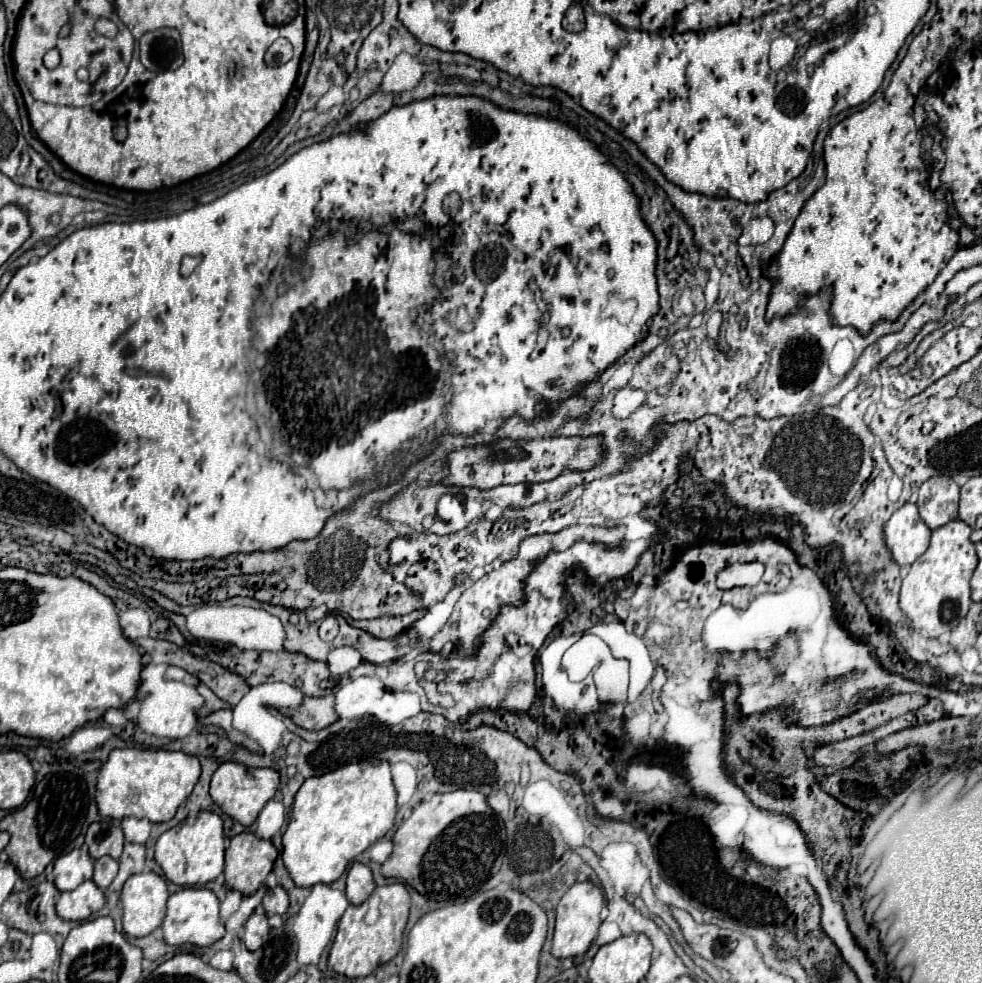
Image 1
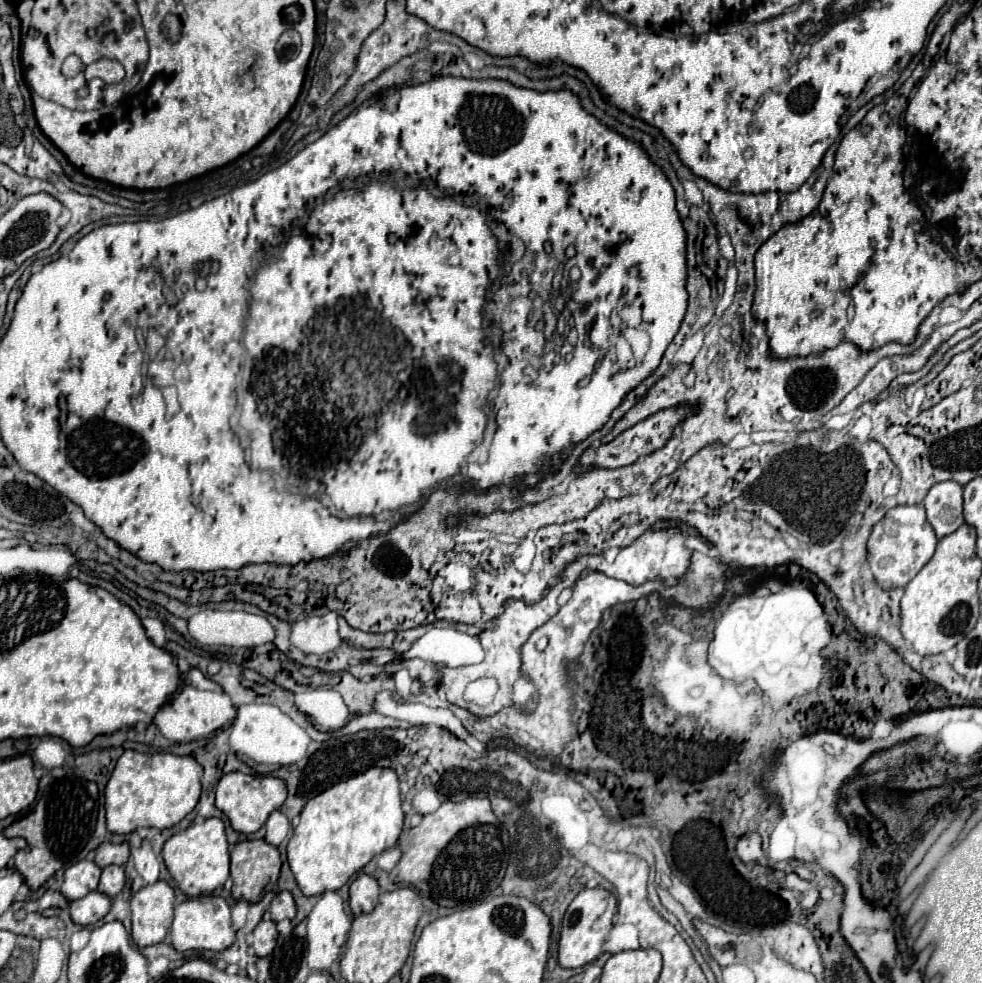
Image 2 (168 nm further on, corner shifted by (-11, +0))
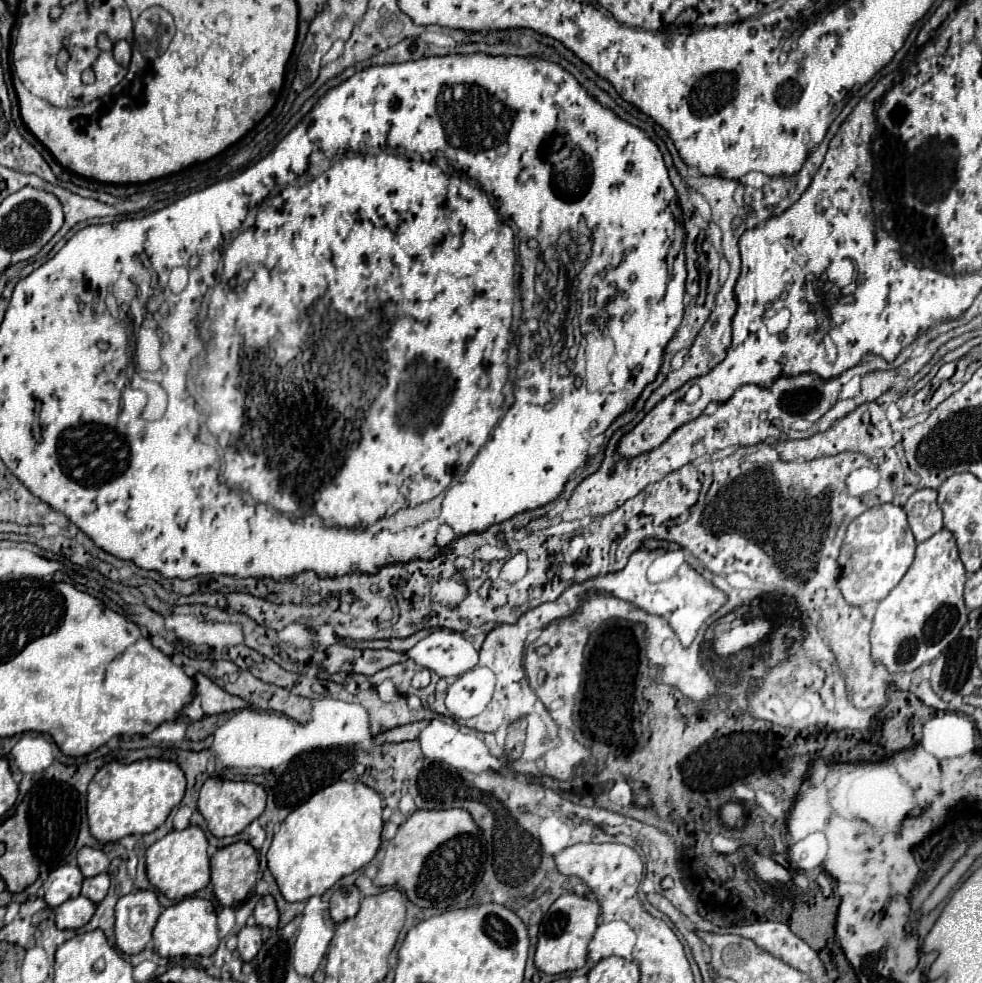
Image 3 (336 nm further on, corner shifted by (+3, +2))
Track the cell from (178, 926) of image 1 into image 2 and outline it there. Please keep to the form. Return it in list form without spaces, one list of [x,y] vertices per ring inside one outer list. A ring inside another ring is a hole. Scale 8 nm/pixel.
[[[197,896],[175,906],[175,918],[171,924],[171,944],[175,950],[225,950],[235,942],[235,930],[231,926],[229,904],[221,896]]]

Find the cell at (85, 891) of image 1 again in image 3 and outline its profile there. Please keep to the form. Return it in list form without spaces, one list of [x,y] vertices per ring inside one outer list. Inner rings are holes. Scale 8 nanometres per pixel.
[[[77,896],[73,900],[67,900],[59,908],[55,908],[55,922],[59,930],[77,930],[83,928],[95,912],[95,904],[85,898]]]

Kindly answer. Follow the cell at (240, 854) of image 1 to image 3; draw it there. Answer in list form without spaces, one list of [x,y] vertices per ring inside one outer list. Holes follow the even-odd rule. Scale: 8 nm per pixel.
[[[235,842],[211,856],[211,884],[221,906],[241,904],[257,882],[259,860],[249,842]]]

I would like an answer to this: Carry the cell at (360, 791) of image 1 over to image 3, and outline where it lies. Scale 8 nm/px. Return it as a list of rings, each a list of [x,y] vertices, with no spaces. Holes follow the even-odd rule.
[[[335,782],[295,808],[273,836],[267,866],[287,902],[307,902],[373,860],[383,830],[381,796],[361,782]]]

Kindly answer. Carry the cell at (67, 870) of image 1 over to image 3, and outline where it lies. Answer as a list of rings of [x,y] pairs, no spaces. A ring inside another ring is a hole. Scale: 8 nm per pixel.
[[[65,864],[53,870],[43,884],[45,902],[49,904],[49,908],[57,908],[67,900],[77,898],[81,892],[81,882],[83,882],[83,874],[77,866]]]

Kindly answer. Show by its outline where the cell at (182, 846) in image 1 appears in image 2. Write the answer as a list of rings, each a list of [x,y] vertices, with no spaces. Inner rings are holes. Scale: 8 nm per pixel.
[[[207,818],[173,834],[163,846],[163,860],[181,892],[187,896],[211,894],[229,878],[229,842],[225,836],[223,820]]]

